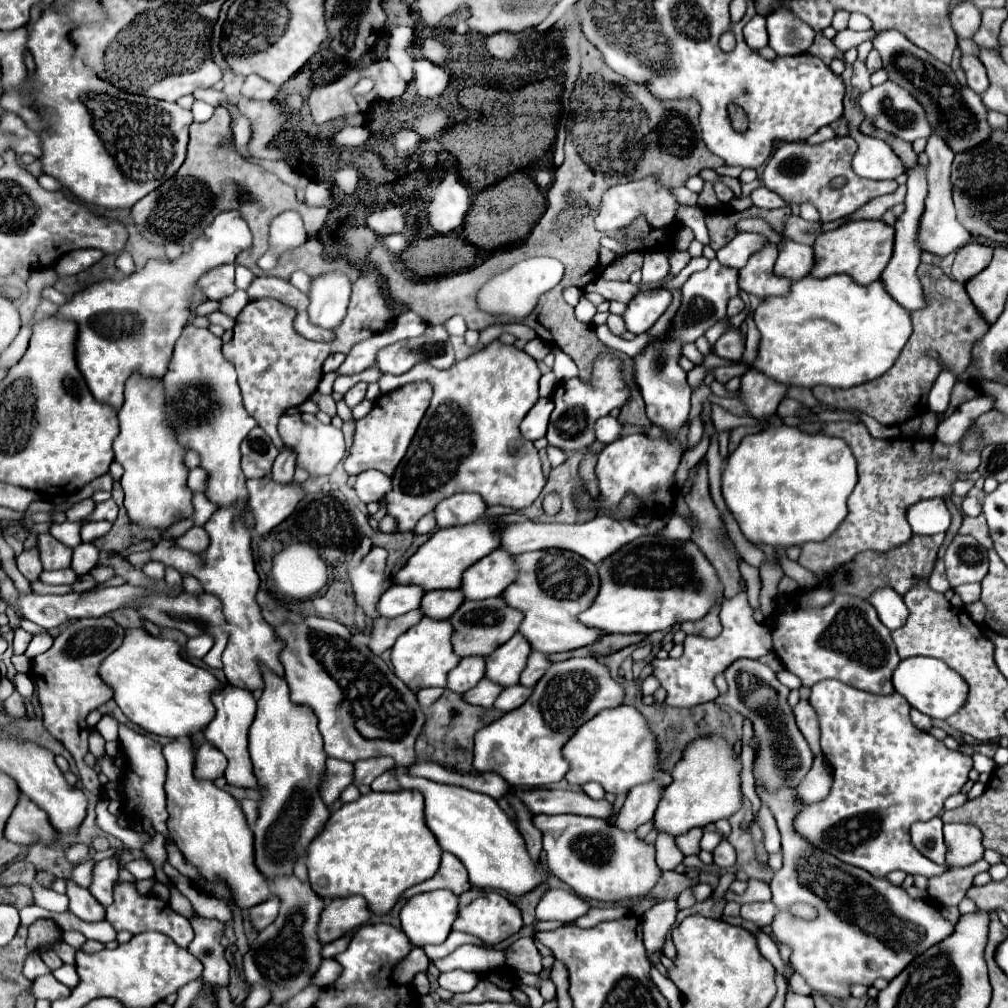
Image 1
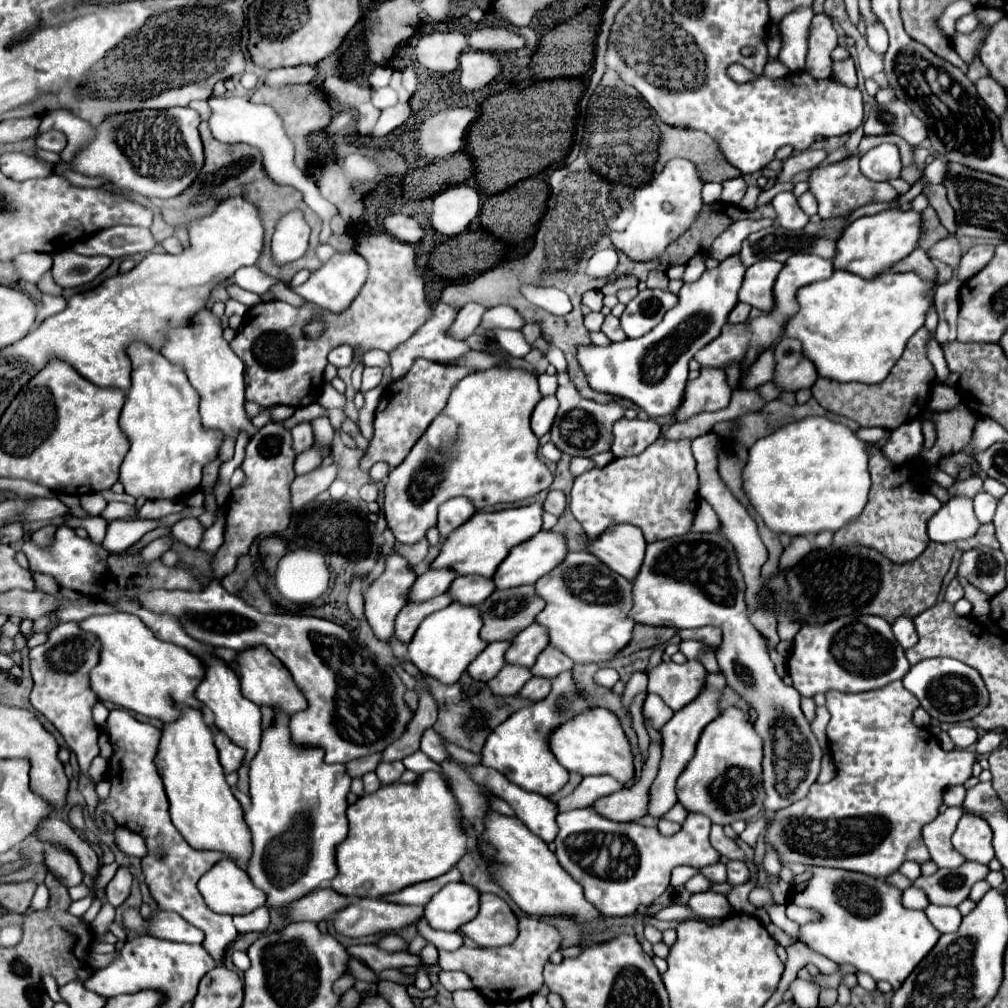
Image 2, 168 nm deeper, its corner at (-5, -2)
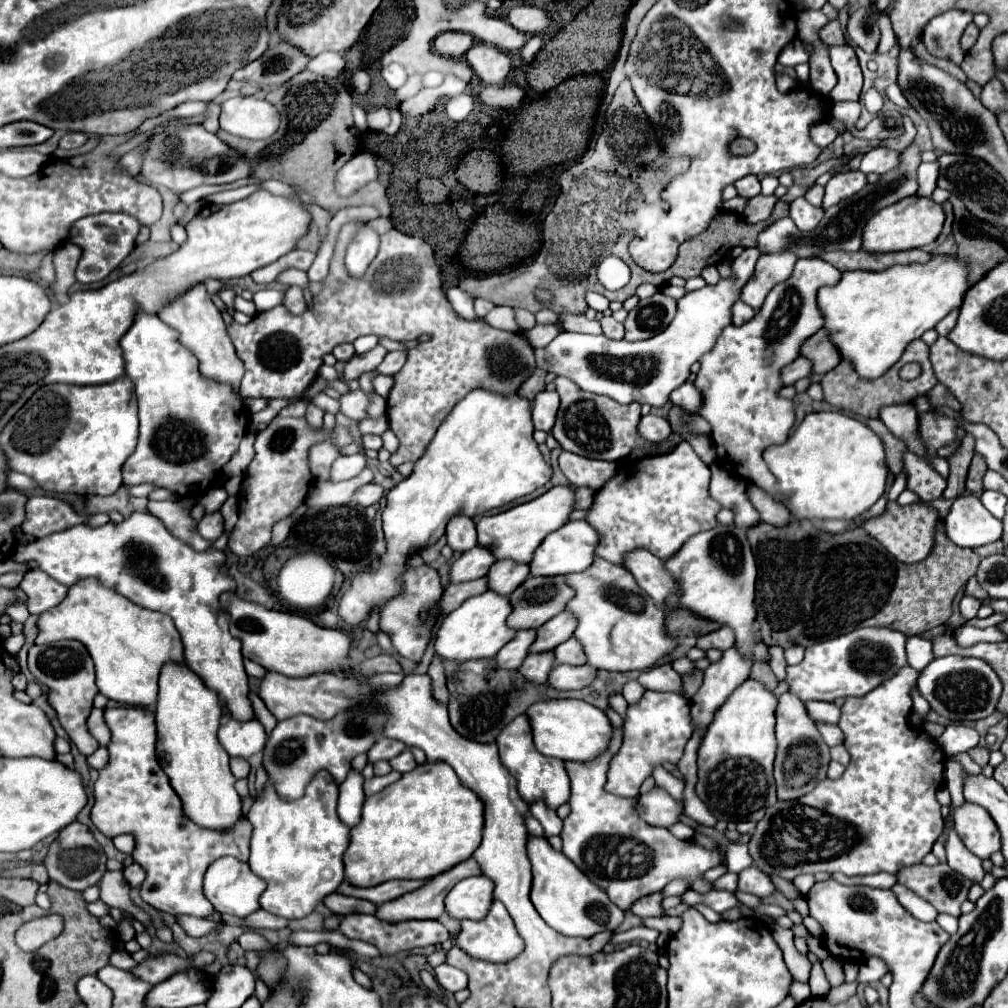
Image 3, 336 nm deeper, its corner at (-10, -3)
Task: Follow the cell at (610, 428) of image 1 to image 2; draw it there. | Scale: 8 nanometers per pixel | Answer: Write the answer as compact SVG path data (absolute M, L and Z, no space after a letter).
M620 419L614 423L614 457L628 457L642 453L660 435L660 425L652 419Z

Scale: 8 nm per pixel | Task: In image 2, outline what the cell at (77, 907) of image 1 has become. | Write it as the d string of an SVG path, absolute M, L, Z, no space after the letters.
M46 845L46 857L44 863L48 867L50 873L56 873L56 879L62 885L80 885L82 883L82 871L78 867L78 863L74 861L74 857L60 847L52 847Z

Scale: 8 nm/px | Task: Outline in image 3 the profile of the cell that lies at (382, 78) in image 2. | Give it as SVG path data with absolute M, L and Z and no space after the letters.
M399 64L385 66L385 68L381 70L381 74L383 74L383 80L385 80L393 90L399 88L399 86L403 86L403 84L407 82L407 72L405 72L405 68L399 66Z

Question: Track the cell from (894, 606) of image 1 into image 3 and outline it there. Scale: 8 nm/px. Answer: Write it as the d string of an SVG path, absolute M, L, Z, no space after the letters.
M909 636L907 638L907 662L911 668L917 672L923 672L923 668L935 660L933 656L933 644L929 640L923 640L919 636Z

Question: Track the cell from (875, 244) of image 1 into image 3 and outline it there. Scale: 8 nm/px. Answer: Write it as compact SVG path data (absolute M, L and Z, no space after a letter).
M907 196L883 210L879 210L865 226L863 230L863 246L865 250L873 252L897 252L897 250L909 250L919 248L925 244L935 242L935 238L941 234L945 222L943 206L933 202L931 198L919 198L919 196Z

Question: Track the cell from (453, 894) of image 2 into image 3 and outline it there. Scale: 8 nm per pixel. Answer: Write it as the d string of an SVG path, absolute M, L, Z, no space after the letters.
M487 876L465 878L449 892L445 900L445 910L457 920L481 920L495 900L493 888L495 884Z

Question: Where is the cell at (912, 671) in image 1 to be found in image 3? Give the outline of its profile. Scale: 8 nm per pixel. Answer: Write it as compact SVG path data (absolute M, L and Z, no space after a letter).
M945 656L935 658L917 680L919 692L925 696L929 706L949 720L981 720L995 712L997 700L1001 696L1001 680L993 668L981 658L965 656Z

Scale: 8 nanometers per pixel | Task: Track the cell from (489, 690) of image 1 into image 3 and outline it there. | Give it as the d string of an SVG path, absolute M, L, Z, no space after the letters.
M537 652L537 654L529 654L529 658L525 658L525 662L521 664L521 674L525 674L525 678L529 678L531 682L545 682L549 678L549 672L555 666L555 652Z

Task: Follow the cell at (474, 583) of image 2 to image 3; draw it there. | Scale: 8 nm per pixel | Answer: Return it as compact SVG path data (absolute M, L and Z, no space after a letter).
M499 560L491 566L487 578L489 590L497 590L497 594L509 596L529 578L529 564L517 564L515 560Z

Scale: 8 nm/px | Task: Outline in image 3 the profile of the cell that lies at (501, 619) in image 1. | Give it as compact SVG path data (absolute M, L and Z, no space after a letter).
M531 576L509 594L513 612L507 622L515 630L539 628L565 610L567 602L575 596L573 592L575 590L565 582L565 576Z

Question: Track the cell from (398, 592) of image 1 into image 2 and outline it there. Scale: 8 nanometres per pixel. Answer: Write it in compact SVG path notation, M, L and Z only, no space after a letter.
M430 569L424 575L420 575L410 593L408 593L408 603L422 603L422 601L430 601L432 597L438 597L440 593L444 593L450 585L450 581L456 577L456 573L452 573L450 569Z

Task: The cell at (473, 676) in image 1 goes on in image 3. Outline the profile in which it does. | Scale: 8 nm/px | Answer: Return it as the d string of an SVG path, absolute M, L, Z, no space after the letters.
M519 630L517 636L505 644L499 654L495 656L499 666L505 666L509 670L515 670L521 666L521 662L527 658L529 654L529 648L533 644L533 640L537 638L537 630Z

